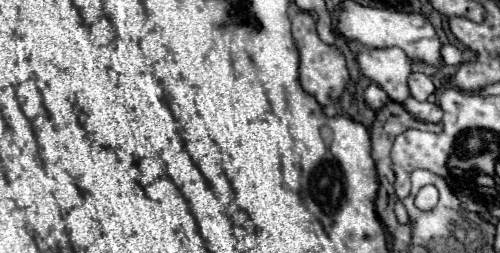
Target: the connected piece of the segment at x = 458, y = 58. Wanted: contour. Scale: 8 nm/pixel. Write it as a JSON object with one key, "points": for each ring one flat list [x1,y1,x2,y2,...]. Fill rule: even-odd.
{"points":[[446,44,446,46,440,48,440,56,442,56,444,66,456,66,456,64,462,64,466,60,474,60,474,54,472,52,468,52,468,50,460,52,458,48,454,48,450,44]]}

